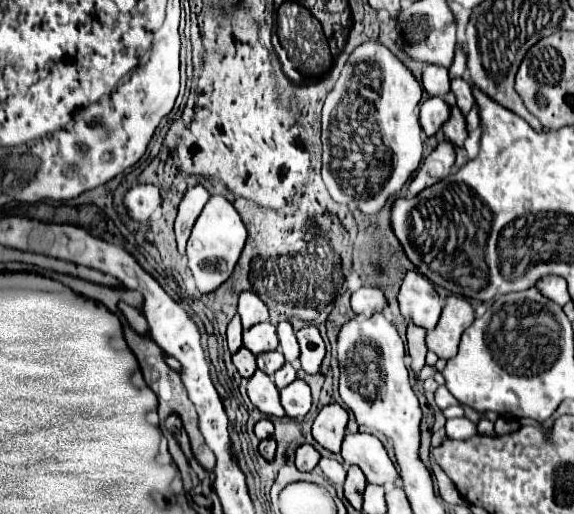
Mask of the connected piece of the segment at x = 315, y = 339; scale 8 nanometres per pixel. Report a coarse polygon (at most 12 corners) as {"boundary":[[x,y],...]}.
{"boundary":[[317,327],[297,331],[301,367],[319,373],[325,341]]}

